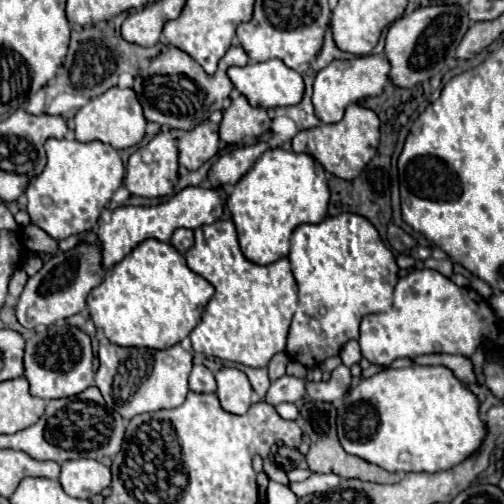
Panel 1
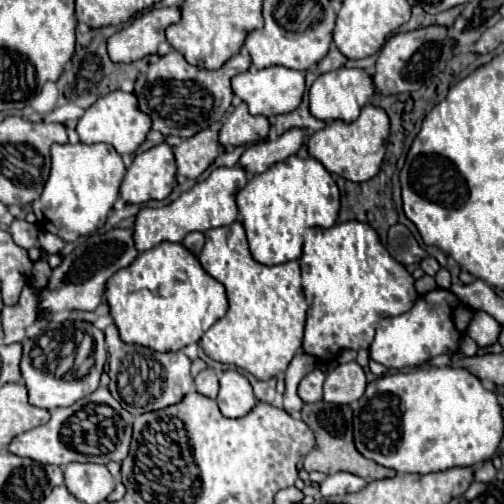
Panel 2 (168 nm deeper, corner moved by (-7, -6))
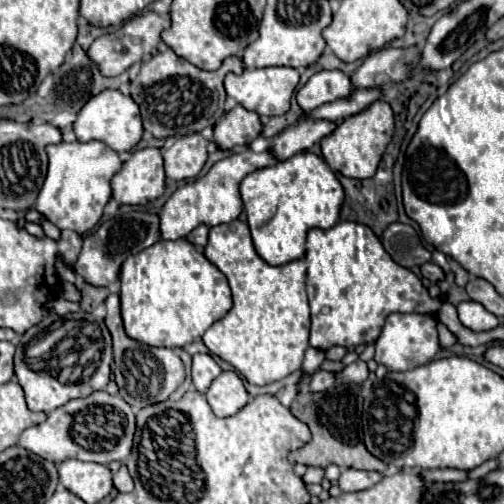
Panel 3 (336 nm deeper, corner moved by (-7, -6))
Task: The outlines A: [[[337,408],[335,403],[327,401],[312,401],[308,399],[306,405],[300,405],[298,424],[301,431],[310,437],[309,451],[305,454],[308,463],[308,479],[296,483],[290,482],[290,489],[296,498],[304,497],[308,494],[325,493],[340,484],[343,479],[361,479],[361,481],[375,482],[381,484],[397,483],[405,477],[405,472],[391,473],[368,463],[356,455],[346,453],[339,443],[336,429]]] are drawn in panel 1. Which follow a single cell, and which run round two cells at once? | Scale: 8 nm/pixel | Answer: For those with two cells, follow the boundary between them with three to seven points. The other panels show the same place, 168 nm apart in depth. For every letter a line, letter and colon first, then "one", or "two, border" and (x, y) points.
A: two, border (308, 473), (311, 471), (321, 473), (332, 472), (341, 477)

